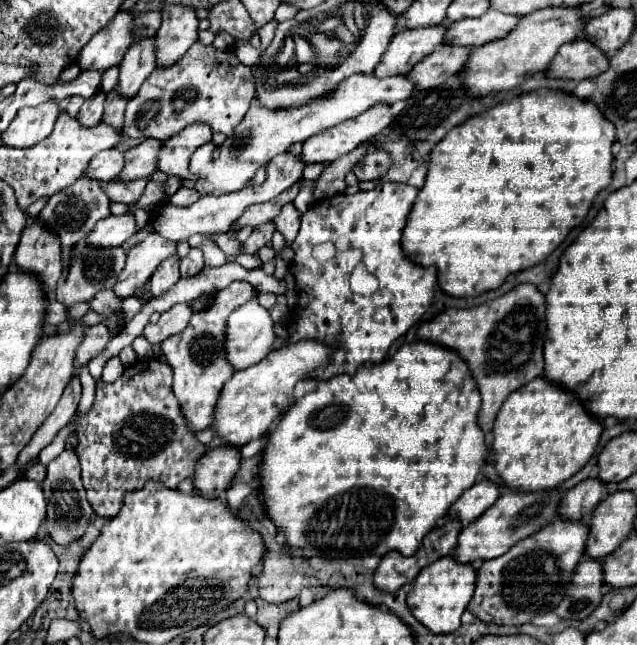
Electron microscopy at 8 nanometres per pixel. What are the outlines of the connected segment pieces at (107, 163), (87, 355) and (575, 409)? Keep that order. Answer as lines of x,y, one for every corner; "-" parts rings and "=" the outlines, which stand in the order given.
108,149
92,157
82,175
92,181
112,181
122,167
124,167
124,151
=
96,325
96,327
88,327
84,333
82,343
76,349
76,371
80,367
84,367
96,353
100,353
100,349
104,349
104,345
114,337
114,333
104,327
104,325
=
536,377
536,381
530,381
504,401
494,421
492,451
496,473
502,485
514,491
532,493
538,489
554,489
588,463
602,429
572,393
548,383
544,377

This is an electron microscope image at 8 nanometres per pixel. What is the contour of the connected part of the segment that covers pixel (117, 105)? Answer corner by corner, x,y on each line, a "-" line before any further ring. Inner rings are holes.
116,89
110,91
106,95
106,103
104,103
104,115
102,115
102,123
112,125
118,129
122,129
122,121
124,121
124,109
126,109
124,99
120,99
120,95
116,95

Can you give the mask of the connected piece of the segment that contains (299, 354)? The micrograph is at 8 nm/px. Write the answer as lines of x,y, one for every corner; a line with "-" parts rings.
300,341
278,351
272,351
264,361
236,371
222,387
220,397
214,407
214,431
216,435
232,447
242,447
250,439
260,439
272,427
272,423
284,413
288,401
292,399
292,389
300,379
306,379
308,371
328,365
332,347
320,345
318,341

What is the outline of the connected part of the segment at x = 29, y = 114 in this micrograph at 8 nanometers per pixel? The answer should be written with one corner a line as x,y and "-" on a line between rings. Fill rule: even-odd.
46,101
36,107
24,107
6,131
2,131
2,145
14,147
14,149
26,149
34,147
42,139
52,133
52,125
56,123
60,109
56,101

